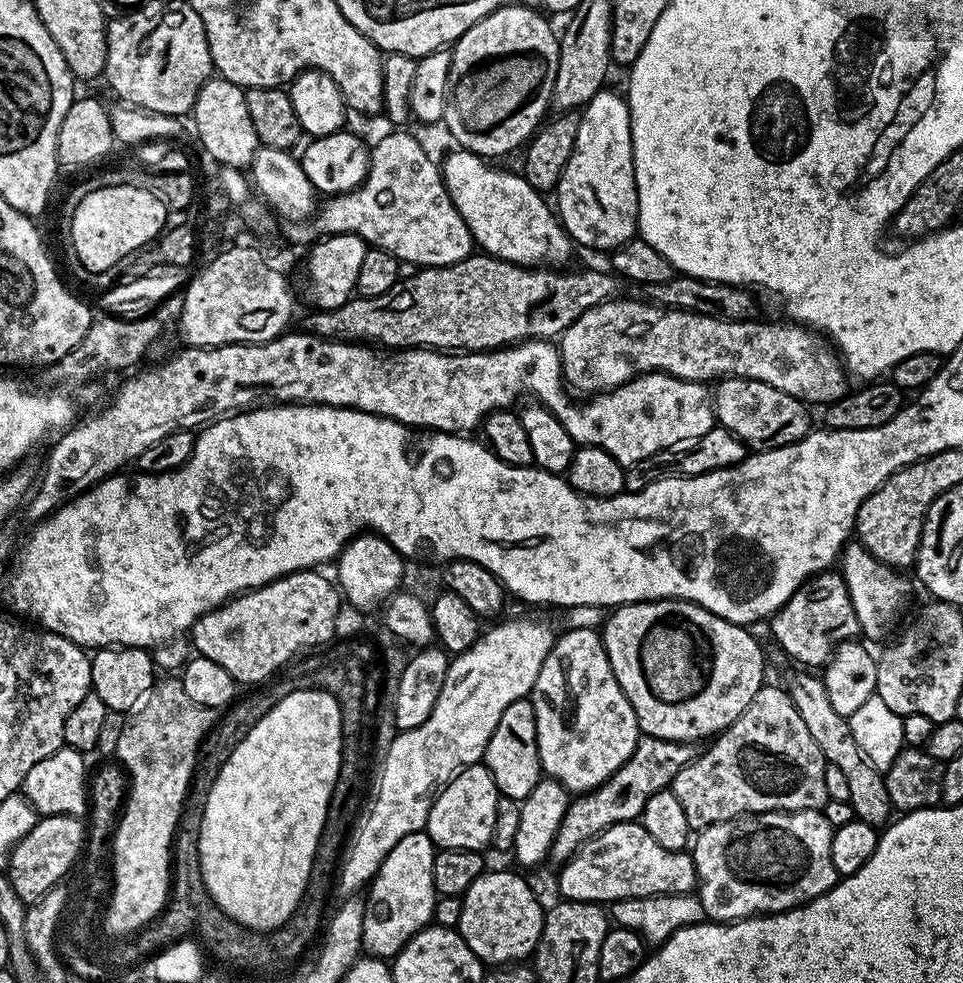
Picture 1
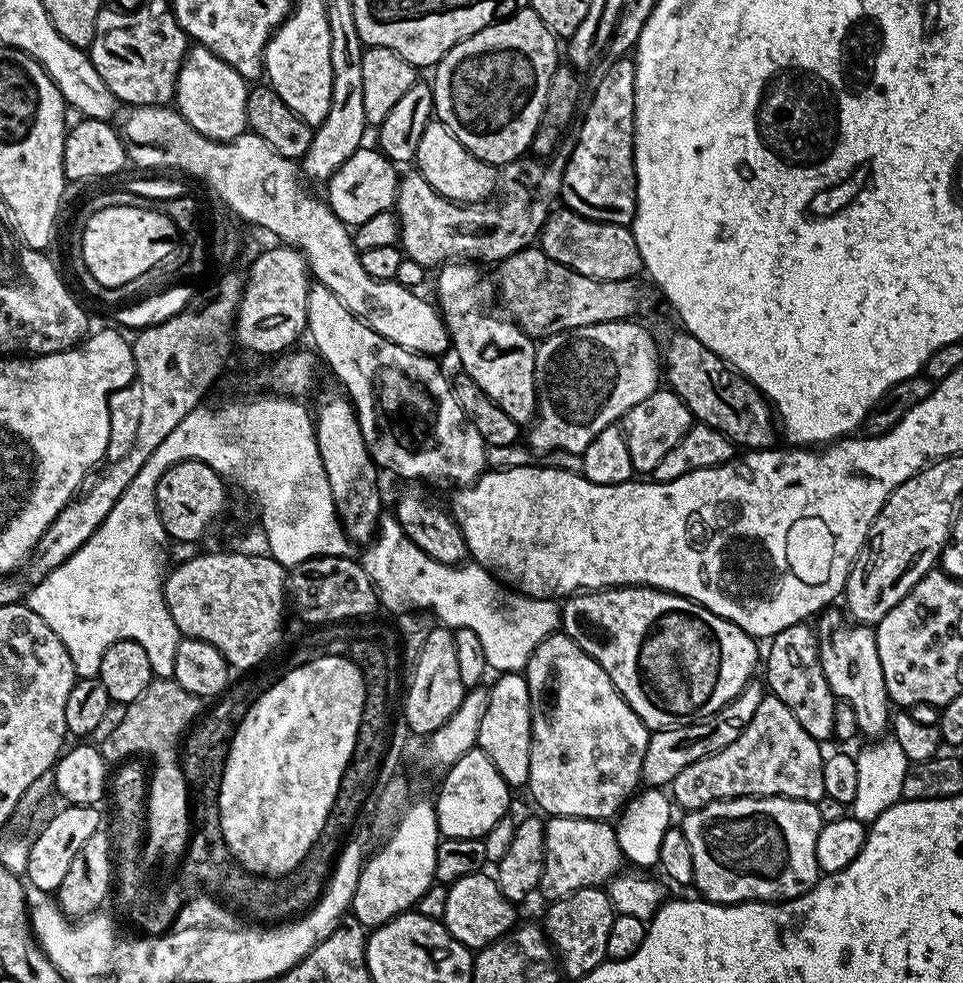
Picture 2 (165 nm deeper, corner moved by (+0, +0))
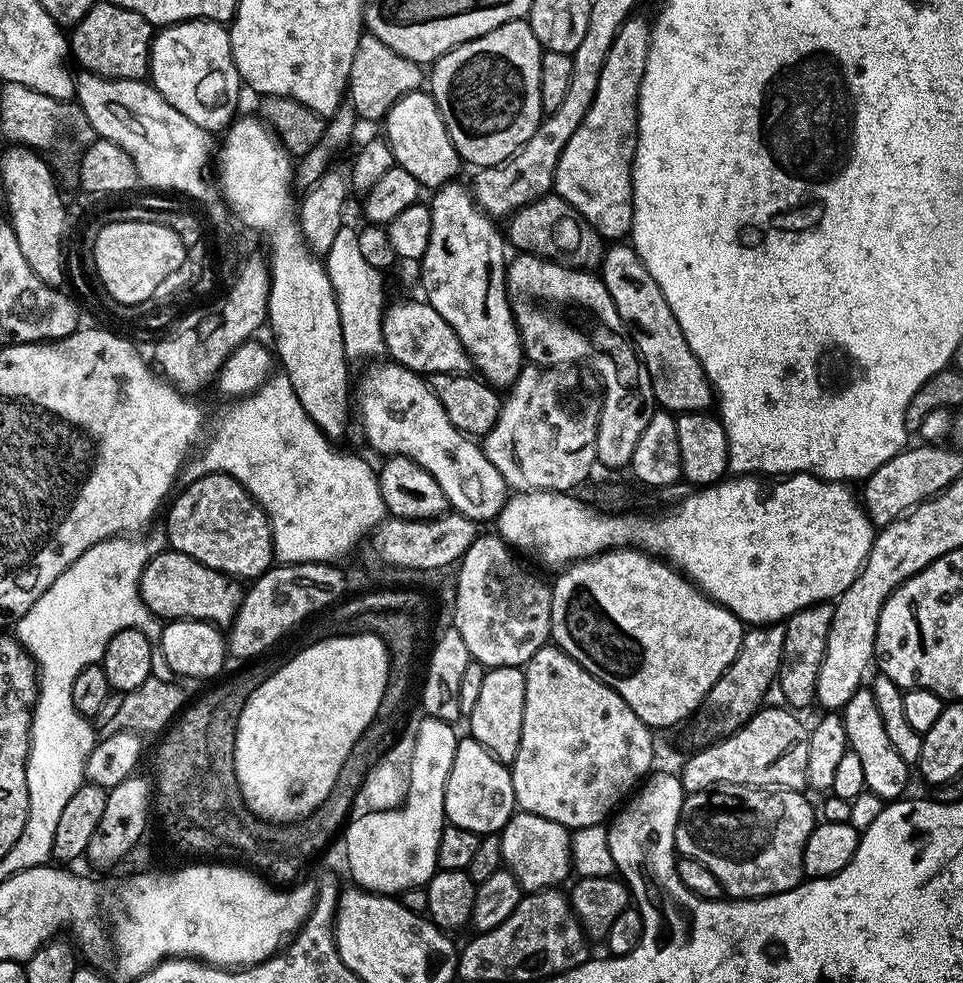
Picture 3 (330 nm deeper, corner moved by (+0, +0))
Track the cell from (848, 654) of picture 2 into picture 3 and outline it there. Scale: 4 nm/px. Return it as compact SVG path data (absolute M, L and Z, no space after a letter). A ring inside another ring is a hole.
M861 686L846 702L842 710L844 725L846 726L846 738L850 751L858 754L862 761L862 770L866 777L865 789L885 802L901 799L908 788L908 772L910 766L902 762L902 757L894 751L890 743L890 737L886 734L886 726L882 722L882 713L878 710L878 702L874 702L874 694L871 687Z

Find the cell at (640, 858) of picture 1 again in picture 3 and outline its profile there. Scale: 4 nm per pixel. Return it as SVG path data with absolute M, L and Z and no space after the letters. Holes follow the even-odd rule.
M517 810L498 835L502 842L503 867L516 875L525 893L556 888L567 878L568 872L570 876L572 838L569 829L562 827L558 822L550 822L550 818Z

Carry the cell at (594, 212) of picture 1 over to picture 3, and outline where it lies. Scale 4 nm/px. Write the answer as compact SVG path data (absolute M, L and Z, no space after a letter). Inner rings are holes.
M633 15L618 30L598 90L574 138L566 142L556 167L555 195L561 196L608 242L620 242L632 231L632 164L636 160L636 135L640 121L640 87L652 41L649 21Z

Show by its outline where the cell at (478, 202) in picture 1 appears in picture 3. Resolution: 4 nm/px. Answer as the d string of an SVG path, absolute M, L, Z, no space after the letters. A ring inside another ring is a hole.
M417 90L406 94L394 106L382 121L383 135L392 150L392 159L397 165L410 174L414 174L416 181L425 189L435 190L444 184L453 183L462 167L462 161L446 126L442 122L442 114L438 110L436 101L427 91Z

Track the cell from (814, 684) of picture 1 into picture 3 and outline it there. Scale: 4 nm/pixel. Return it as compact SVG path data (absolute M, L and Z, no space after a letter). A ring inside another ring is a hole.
M831 603L811 604L788 617L784 624L786 642L782 646L782 666L778 677L778 688L784 695L783 703L789 709L813 707L816 704L818 670L824 661L826 646L830 638L830 626L834 622L834 607Z

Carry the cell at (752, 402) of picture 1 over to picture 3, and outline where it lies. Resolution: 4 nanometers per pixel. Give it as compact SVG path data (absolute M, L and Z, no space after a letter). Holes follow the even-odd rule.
M609 243L604 249L604 260L598 275L604 281L606 290L610 290L618 318L622 318L630 333L631 343L650 374L657 405L673 414L711 409L714 404L712 385L698 358L690 350L682 334L682 326L678 326L678 318L674 318L674 310L670 310L658 282L654 282L654 274L646 270L631 243Z

